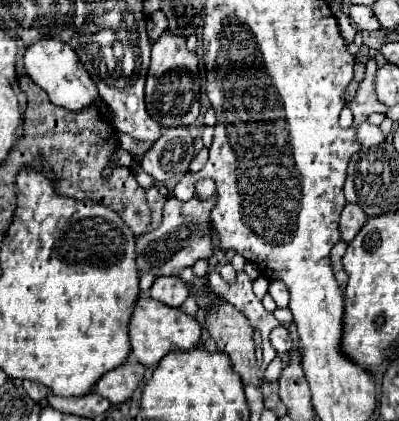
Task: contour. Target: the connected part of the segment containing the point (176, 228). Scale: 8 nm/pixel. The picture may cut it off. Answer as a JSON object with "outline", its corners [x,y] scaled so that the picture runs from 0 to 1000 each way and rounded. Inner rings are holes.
{"outline":[[[439,466],[419,475],[419,513],[409,532],[368,556],[343,561],[338,594],[343,594],[343,641],[348,651],[383,651],[383,656],[444,656],[454,641],[484,632],[504,613],[524,613],[534,599],[529,565],[524,565],[524,504],[534,494],[534,470],[499,475],[494,466],[474,480],[454,480]]]}

